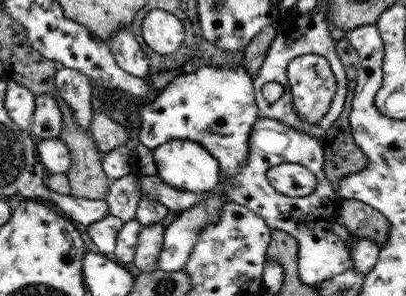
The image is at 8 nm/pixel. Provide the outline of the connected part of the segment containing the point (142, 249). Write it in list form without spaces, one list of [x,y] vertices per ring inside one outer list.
[[[162,222],[141,228],[138,235],[133,261],[141,272],[150,273],[157,269],[156,264],[158,264],[158,258],[162,252],[163,236],[166,229]]]

